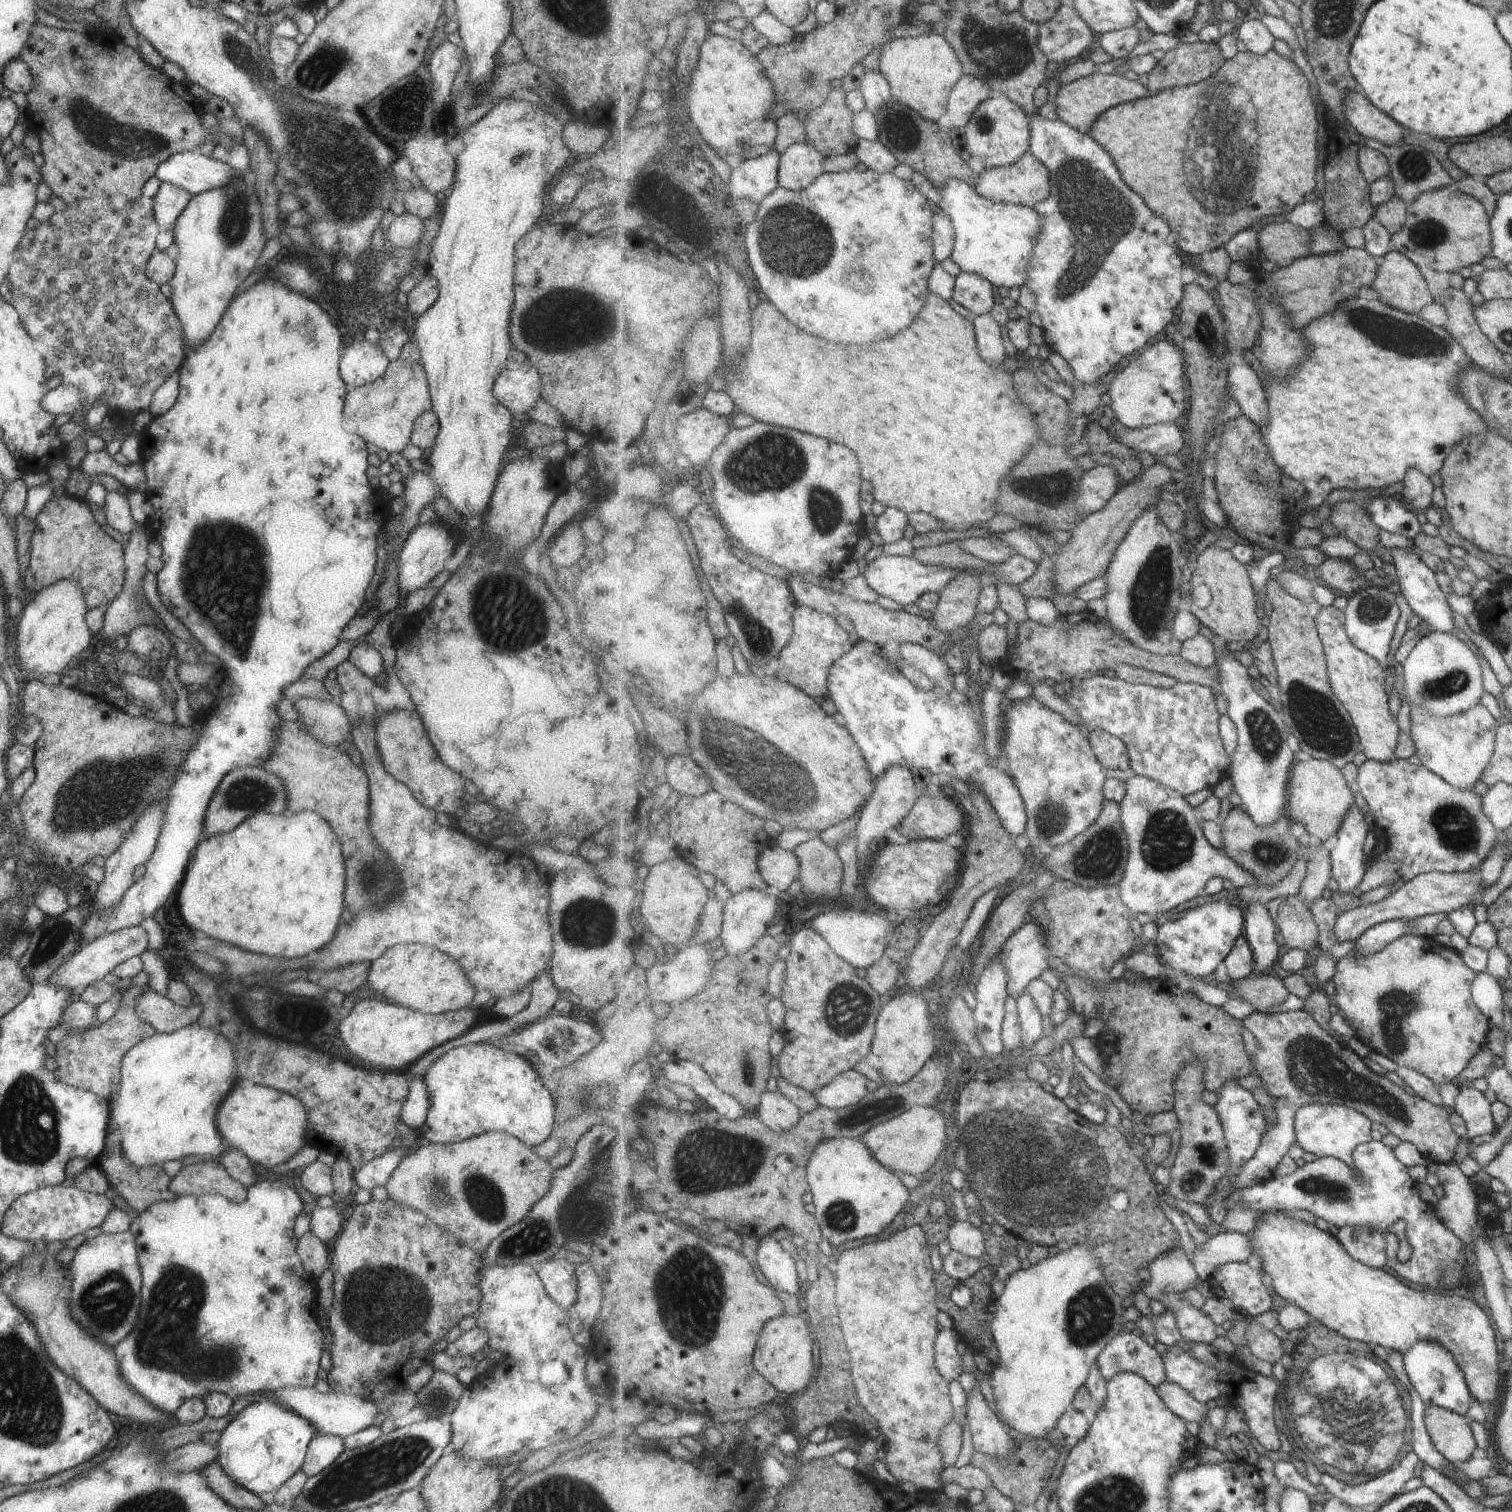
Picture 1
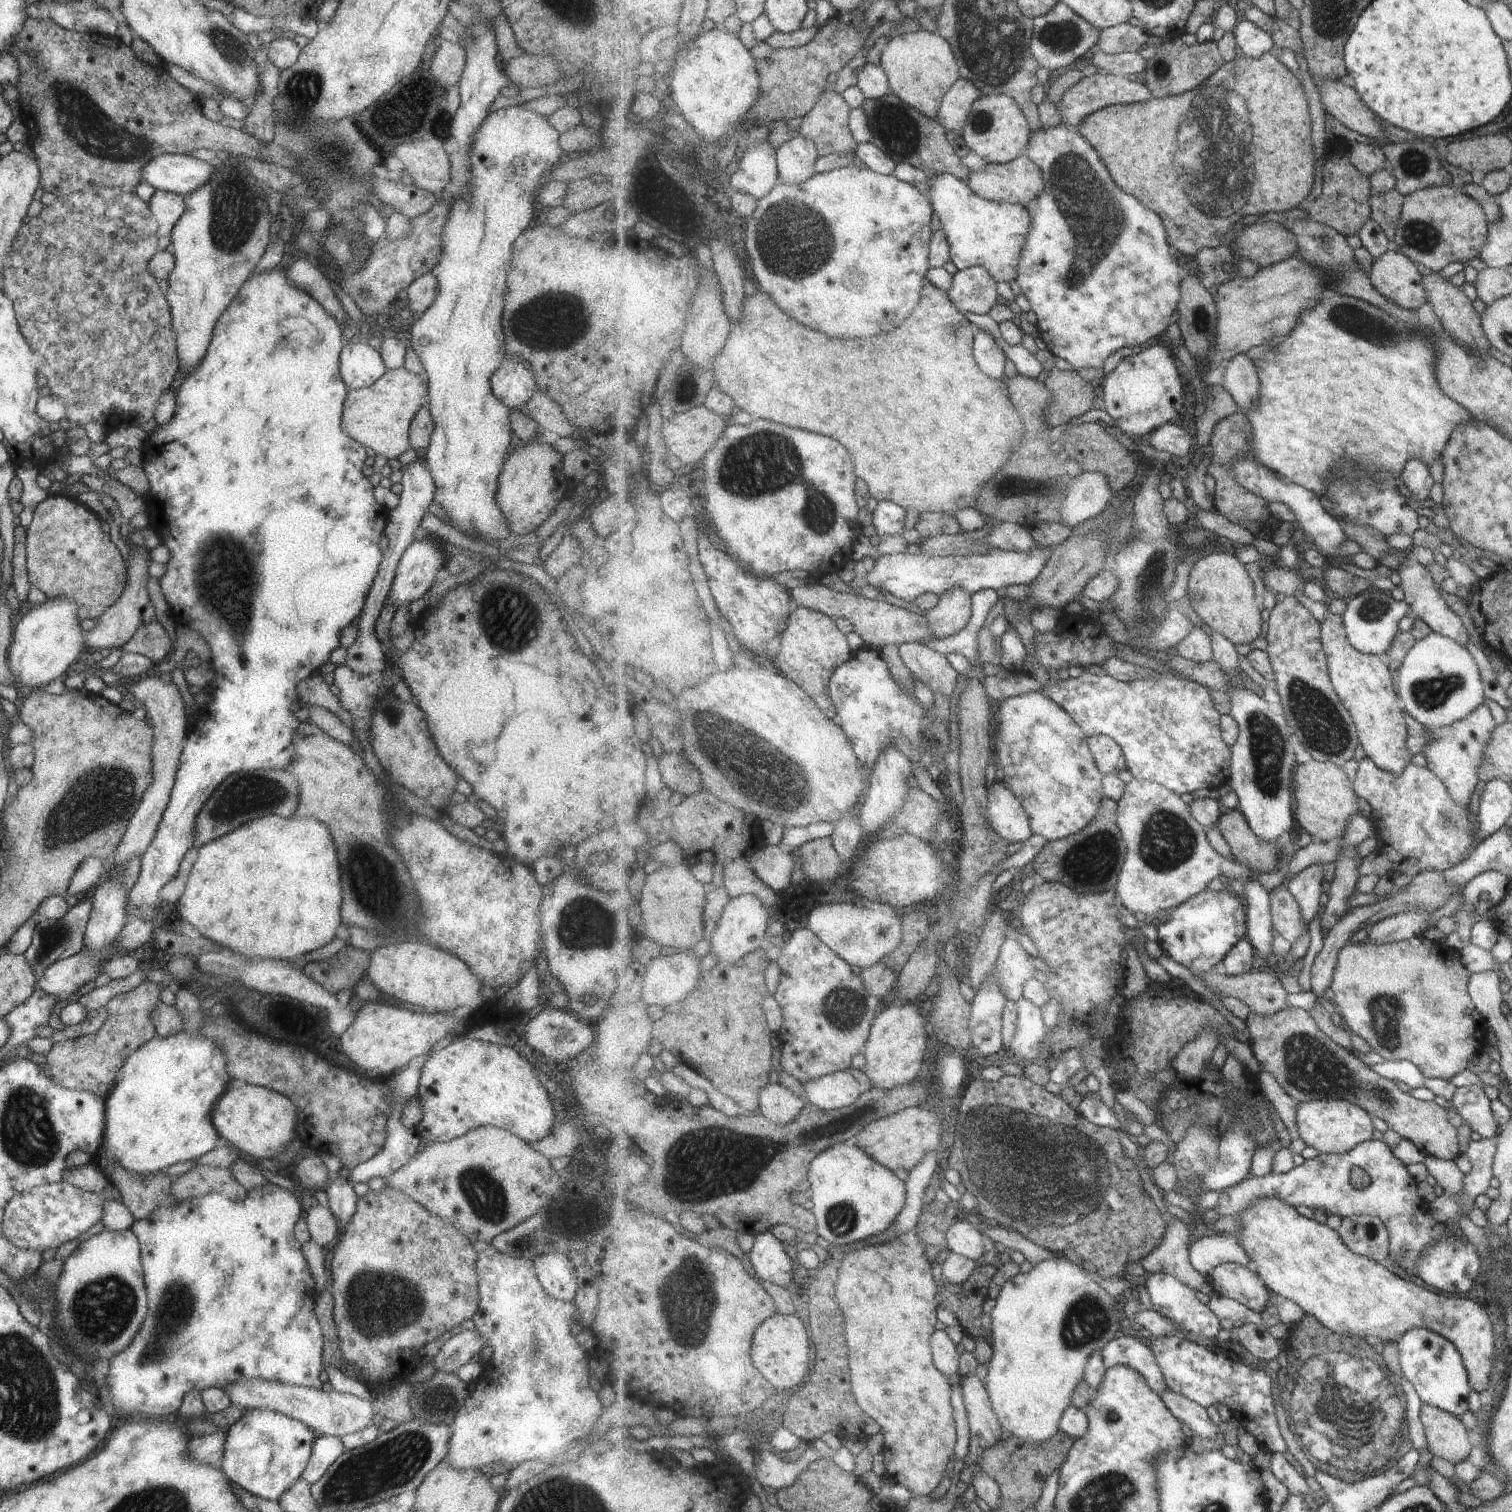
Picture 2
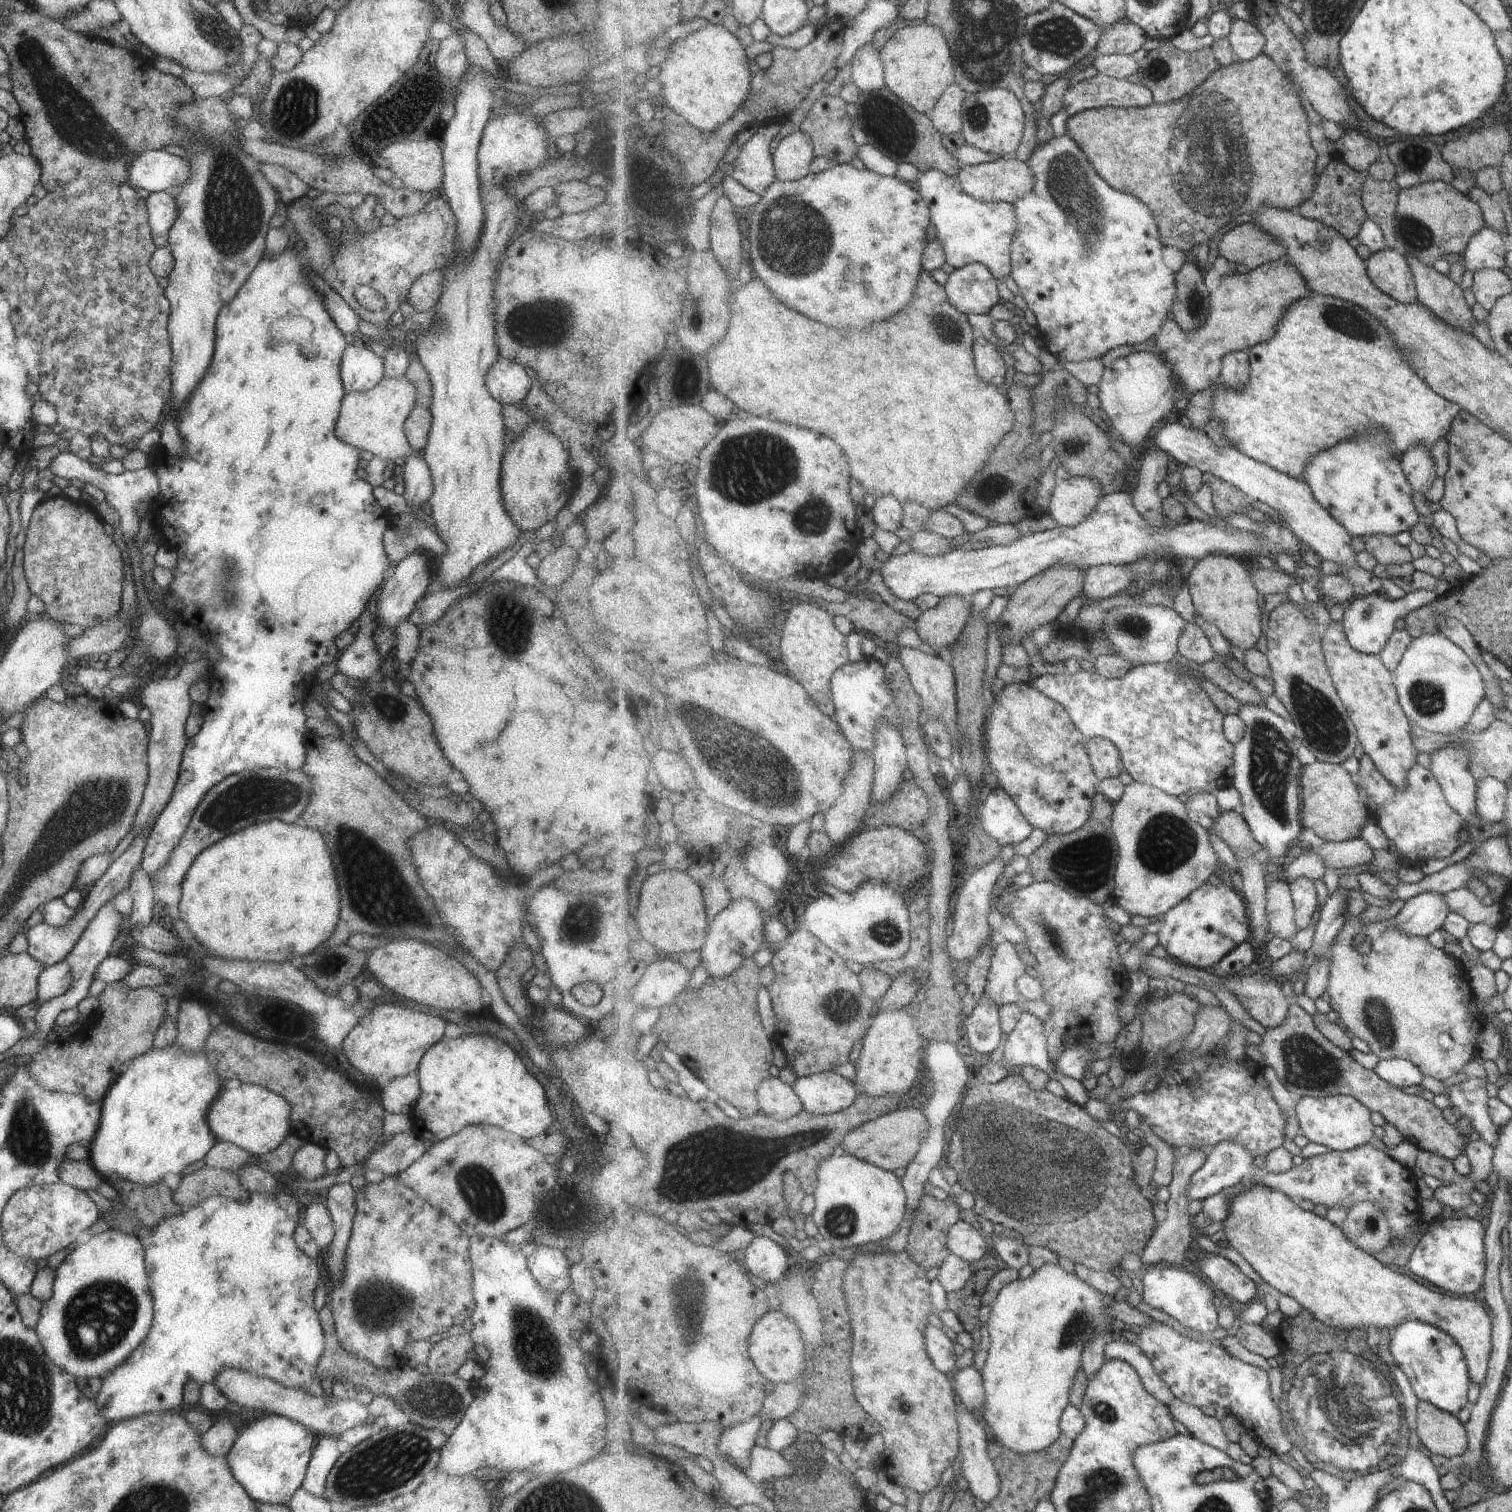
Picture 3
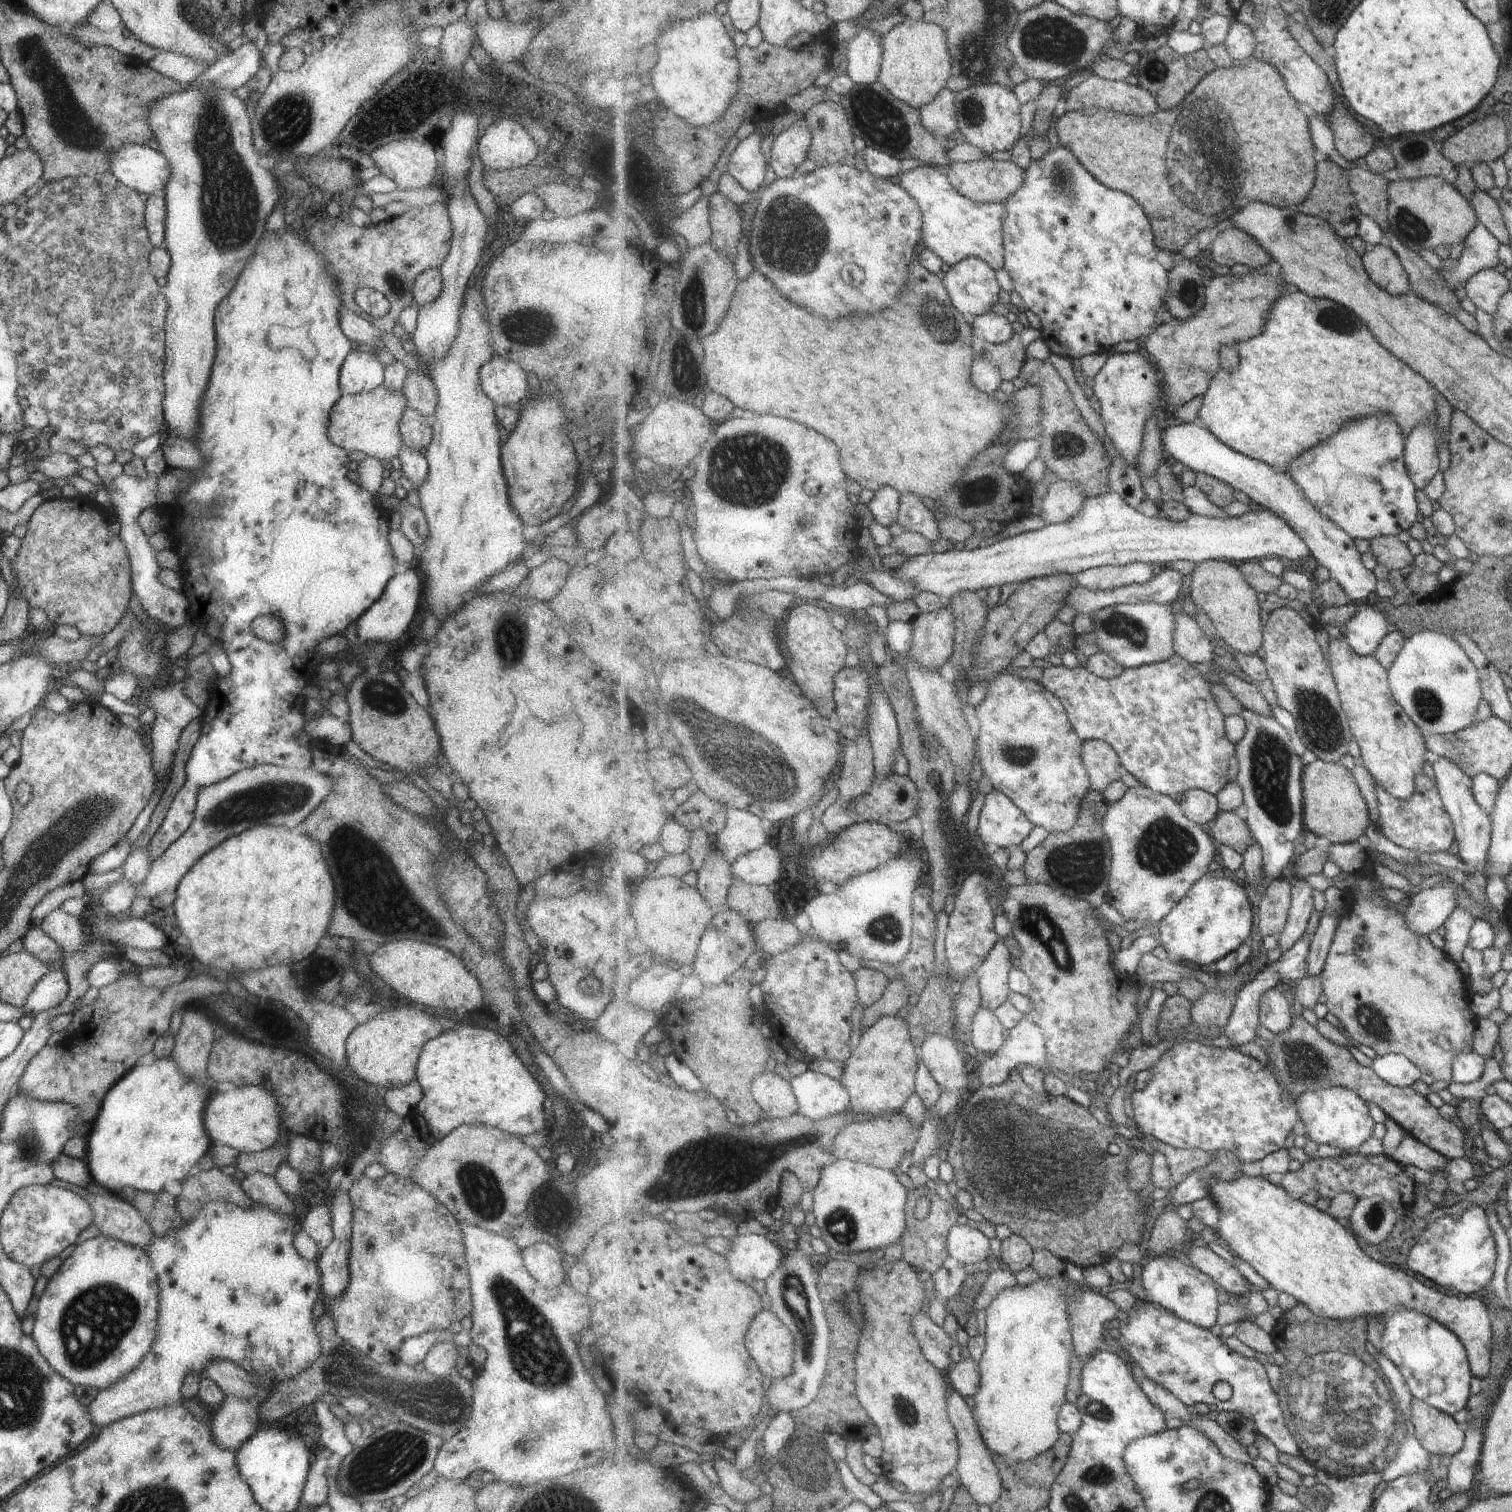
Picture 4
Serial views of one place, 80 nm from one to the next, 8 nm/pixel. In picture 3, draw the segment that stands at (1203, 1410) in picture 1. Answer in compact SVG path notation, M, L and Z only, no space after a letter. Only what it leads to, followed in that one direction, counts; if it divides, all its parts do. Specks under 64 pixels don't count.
M1175 1398L1169 1407L1174 1420L1183 1424L1190 1435L1208 1446L1225 1452L1235 1461L1250 1465L1253 1460L1245 1450L1229 1440L1224 1432L1220 1417L1211 1417L1205 1414L1201 1408L1185 1404Z

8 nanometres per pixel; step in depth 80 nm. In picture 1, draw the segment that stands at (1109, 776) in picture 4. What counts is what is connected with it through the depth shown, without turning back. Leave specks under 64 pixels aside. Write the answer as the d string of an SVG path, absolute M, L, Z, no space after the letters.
M1094 730L1088 736L1091 746L1104 767L1127 770L1130 766L1130 754L1122 739L1109 734L1106 730Z

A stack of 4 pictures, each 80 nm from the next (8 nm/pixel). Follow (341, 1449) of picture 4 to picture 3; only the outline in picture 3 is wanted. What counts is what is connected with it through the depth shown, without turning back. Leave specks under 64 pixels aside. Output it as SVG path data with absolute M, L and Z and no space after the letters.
M280 1185L273 1194L269 1194L269 1192L267 1194L257 1194L257 1192L250 1194L245 1203L233 1201L220 1195L209 1196L203 1202L187 1208L183 1214L163 1218L155 1226L141 1225L141 1228L137 1230L139 1232L137 1239L143 1248L147 1279L151 1284L149 1290L151 1290L151 1298L153 1298L153 1320L151 1320L147 1338L143 1338L141 1346L137 1346L135 1352L131 1352L131 1356L123 1364L115 1366L115 1370L111 1370L105 1378L102 1378L101 1388L99 1388L94 1402L101 1418L107 1424L141 1414L178 1410L183 1405L182 1395L186 1380L191 1378L200 1386L207 1384L207 1382L212 1383L215 1374L222 1372L224 1368L245 1370L254 1376L269 1378L285 1387L305 1386L309 1394L313 1394L313 1396L323 1395L320 1380L315 1376L315 1364L324 1350L324 1333L318 1321L317 1312L313 1308L313 1296L315 1288L321 1280L322 1271L318 1259L308 1258L293 1241L293 1233L298 1226L299 1208L297 1208L295 1198L286 1194L282 1188Z

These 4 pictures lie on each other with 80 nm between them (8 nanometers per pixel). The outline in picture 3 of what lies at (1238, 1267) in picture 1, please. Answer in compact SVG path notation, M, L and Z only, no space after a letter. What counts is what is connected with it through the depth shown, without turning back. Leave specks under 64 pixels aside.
M1199 1251L1196 1267L1198 1272L1205 1274L1212 1286L1221 1291L1223 1298L1239 1307L1245 1307L1253 1300L1259 1300L1258 1282L1249 1278L1231 1260L1222 1255Z

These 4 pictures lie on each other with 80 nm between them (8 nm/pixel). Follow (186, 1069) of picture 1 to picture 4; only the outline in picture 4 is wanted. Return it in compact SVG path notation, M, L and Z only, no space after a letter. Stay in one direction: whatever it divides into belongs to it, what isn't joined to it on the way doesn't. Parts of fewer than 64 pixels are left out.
M170 1054L148 1065L137 1062L107 1090L96 1117L89 1124L85 1161L92 1180L113 1194L121 1195L123 1187L156 1193L163 1189L165 1180L185 1178L188 1169L211 1147L202 1121L211 1093L211 1090L200 1088L195 1079L186 1077Z

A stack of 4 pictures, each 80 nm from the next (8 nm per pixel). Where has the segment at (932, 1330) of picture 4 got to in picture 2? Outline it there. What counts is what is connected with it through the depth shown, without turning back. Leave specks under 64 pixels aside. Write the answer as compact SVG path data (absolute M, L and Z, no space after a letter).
M940 1326L939 1330L931 1336L931 1352L933 1362L945 1376L950 1380L959 1378L959 1350L951 1336L944 1332Z

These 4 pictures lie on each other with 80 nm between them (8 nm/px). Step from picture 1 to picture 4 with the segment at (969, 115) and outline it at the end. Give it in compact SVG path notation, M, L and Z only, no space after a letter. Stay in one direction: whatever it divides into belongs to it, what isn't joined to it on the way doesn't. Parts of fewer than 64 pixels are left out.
M947 87L935 97L930 105L924 106L920 110L924 125L939 140L951 136L959 129L958 116L956 115L958 110L955 106L956 94L955 91Z

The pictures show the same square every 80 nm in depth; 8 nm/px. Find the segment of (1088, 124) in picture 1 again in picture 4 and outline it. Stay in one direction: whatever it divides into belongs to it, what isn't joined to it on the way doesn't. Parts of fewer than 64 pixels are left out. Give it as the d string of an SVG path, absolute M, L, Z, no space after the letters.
M1095 74L1068 92L1065 108L1078 111L1091 107L1134 115L1153 114L1160 109L1154 95L1141 85L1110 81Z

